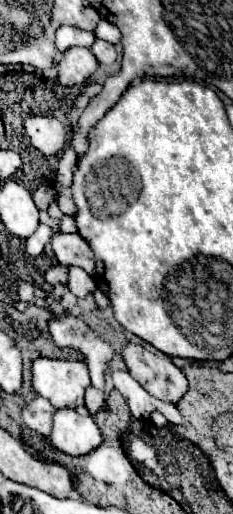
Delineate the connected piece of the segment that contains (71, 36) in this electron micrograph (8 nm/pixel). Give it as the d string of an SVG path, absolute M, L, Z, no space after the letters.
M61 26L57 30L57 38L55 44L61 52L65 52L71 46L83 46L83 48L91 48L91 44L95 42L95 34L75 28L75 26Z

